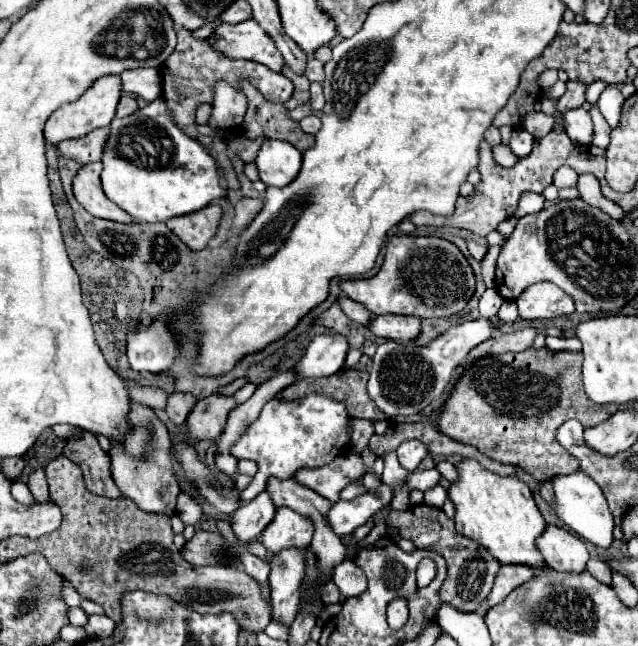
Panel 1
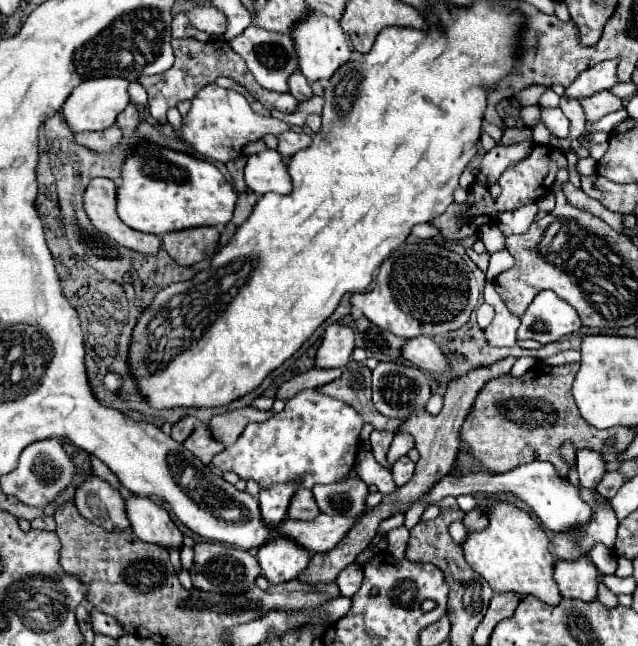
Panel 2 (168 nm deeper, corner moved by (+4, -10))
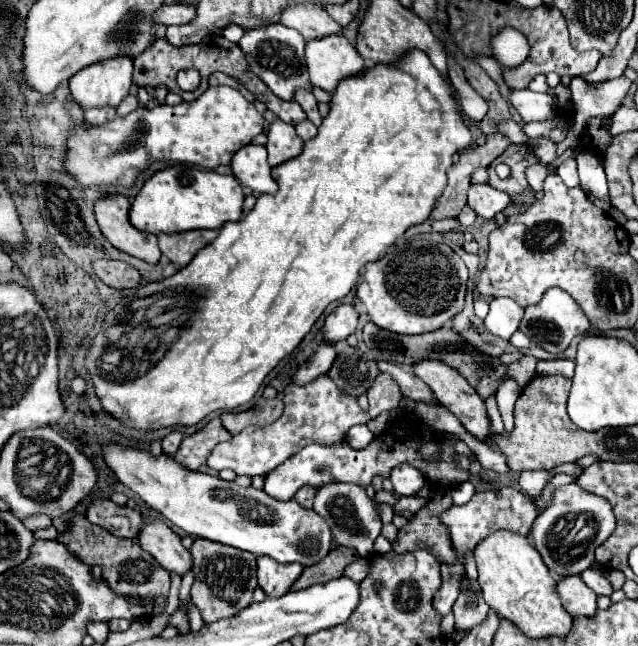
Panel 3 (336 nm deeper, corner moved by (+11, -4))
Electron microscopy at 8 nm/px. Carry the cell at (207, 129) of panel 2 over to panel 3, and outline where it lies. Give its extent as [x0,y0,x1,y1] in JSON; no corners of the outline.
[63,86,263,188]

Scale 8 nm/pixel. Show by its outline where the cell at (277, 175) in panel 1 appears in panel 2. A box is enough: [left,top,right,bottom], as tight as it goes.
[244,150,292,194]

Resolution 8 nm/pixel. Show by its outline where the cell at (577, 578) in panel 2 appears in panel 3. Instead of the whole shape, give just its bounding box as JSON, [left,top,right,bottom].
[557,576,597,618]

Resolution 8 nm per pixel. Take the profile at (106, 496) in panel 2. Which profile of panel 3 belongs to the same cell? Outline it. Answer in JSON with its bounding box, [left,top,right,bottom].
[87,500,143,540]

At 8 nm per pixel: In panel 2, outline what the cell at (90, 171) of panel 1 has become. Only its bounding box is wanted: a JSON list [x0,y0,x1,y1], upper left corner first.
[84,178,162,254]

